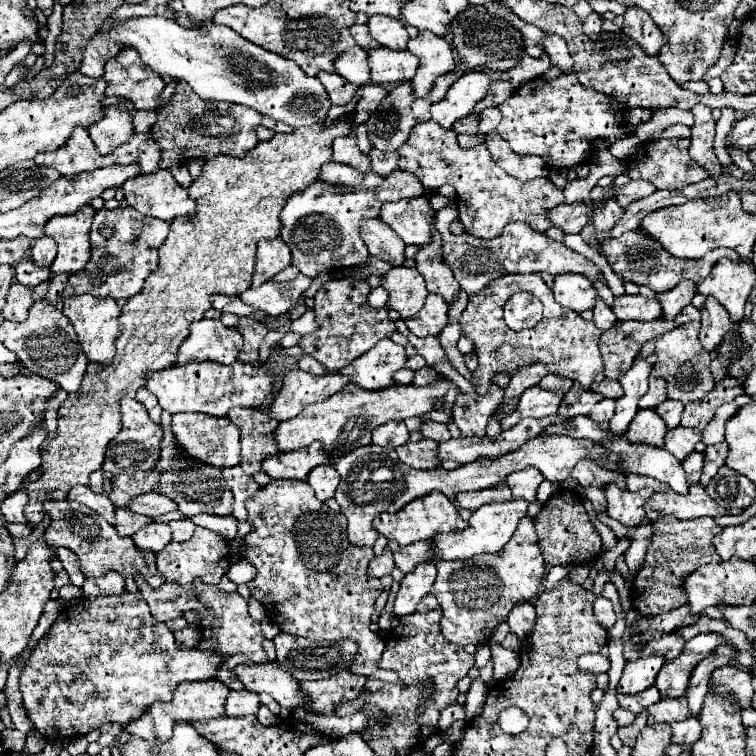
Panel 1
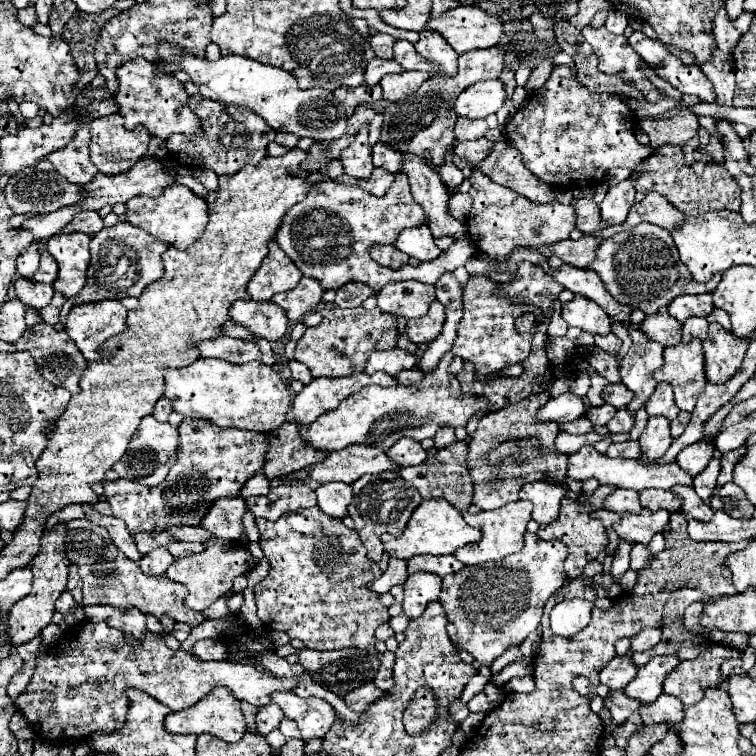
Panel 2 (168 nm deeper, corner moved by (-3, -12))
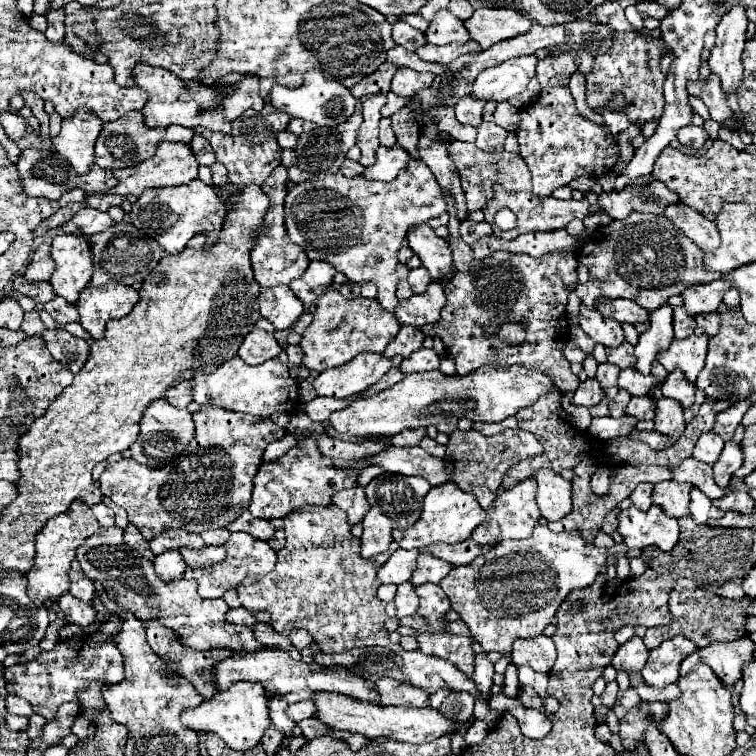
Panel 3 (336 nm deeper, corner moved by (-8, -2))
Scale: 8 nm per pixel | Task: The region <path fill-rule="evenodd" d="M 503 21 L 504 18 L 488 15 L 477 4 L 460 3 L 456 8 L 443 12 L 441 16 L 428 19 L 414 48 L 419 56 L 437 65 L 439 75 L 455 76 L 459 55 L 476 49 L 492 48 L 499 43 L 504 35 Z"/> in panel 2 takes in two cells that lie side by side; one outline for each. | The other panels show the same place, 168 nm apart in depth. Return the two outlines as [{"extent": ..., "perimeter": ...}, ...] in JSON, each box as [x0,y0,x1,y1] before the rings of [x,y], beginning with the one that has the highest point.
[{"extent":[425,3,504,55],"perimeter":[[[460,3],[456,8],[431,17],[425,29],[438,32],[459,55],[495,47],[504,35],[504,18],[490,16],[477,4]]]},{"extent":[414,30,459,76],"perimeter":[[[422,30],[418,42],[414,44],[416,53],[437,65],[437,73],[443,76],[455,76],[459,54],[450,47],[438,32]]]}]

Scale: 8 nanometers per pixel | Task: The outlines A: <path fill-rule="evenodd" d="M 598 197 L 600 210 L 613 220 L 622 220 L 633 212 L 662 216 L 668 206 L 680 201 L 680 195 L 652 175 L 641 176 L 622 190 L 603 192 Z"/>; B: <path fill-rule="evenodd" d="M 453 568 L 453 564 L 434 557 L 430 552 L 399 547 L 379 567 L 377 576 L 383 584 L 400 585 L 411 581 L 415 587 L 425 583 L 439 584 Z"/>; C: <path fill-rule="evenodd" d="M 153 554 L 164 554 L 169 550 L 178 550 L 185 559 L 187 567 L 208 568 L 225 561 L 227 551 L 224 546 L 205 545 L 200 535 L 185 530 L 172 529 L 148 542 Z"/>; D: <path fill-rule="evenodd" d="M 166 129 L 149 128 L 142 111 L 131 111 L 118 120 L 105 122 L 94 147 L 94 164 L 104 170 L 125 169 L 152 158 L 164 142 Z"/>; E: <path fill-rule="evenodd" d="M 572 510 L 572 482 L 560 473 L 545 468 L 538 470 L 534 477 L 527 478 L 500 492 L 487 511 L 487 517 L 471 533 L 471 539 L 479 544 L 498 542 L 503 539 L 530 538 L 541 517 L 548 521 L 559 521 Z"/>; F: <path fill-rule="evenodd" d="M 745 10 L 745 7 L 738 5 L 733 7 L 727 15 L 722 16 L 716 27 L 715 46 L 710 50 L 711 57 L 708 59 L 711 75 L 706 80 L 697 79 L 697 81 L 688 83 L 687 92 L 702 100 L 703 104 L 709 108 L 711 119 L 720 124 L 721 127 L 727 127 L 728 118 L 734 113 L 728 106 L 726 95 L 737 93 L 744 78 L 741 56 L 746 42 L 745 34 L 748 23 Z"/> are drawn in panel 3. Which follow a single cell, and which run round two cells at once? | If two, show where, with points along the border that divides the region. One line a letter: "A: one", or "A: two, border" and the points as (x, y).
A: one
B: two, border (420, 552), (416, 558), (415, 568), (409, 578), (410, 580)
C: two, border (206, 545), (200, 549), (185, 546), (179, 549)
D: one
E: two, border (534, 477), (537, 486), (534, 500), (542, 516)
F: two, border (711, 73), (718, 77), (721, 89), (725, 95)

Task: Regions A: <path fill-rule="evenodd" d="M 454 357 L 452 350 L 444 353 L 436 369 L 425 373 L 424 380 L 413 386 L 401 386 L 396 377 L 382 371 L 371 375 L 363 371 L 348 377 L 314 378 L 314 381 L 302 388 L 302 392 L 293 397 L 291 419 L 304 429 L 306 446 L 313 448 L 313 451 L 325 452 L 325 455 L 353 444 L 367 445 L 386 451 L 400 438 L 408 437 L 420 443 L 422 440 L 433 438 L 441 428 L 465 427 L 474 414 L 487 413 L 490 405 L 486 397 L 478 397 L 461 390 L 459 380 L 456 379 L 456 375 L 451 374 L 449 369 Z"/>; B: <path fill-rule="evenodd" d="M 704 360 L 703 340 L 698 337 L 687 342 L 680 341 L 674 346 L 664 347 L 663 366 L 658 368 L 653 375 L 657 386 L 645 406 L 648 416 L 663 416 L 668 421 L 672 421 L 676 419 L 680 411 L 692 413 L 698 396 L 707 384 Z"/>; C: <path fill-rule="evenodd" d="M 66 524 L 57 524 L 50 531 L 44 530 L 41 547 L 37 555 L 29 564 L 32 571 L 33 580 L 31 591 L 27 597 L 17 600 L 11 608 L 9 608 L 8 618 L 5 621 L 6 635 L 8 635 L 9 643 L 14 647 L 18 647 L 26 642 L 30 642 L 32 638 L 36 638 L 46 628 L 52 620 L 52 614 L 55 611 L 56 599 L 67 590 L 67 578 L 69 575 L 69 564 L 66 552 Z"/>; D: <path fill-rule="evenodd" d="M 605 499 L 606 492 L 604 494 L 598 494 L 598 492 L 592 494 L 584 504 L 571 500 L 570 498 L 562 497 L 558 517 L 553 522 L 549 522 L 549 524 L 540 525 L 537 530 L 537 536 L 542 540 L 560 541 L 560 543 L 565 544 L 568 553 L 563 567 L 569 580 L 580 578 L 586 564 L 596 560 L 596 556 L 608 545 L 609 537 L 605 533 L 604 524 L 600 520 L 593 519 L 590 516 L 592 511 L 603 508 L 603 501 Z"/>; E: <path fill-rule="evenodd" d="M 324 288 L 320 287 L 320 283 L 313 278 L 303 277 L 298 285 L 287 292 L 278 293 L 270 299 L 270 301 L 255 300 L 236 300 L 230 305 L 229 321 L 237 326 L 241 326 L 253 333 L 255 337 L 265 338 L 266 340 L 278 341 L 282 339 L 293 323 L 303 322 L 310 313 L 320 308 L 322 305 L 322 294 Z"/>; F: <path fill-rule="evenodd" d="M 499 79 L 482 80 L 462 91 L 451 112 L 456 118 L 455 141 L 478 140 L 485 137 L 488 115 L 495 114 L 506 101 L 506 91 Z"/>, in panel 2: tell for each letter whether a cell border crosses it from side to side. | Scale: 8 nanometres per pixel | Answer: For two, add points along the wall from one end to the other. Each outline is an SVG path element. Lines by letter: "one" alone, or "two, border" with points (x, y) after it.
A: two, border (398, 385), (364, 385), (350, 393), (330, 411), (325, 411), (318, 415), (303, 428)
B: two, border (657, 383), (664, 381), (672, 388), (674, 403), (681, 410)
C: one
D: one
E: two, border (268, 301), (274, 303), (284, 313), (290, 325)
F: two, border (456, 118), (470, 119), (484, 119)

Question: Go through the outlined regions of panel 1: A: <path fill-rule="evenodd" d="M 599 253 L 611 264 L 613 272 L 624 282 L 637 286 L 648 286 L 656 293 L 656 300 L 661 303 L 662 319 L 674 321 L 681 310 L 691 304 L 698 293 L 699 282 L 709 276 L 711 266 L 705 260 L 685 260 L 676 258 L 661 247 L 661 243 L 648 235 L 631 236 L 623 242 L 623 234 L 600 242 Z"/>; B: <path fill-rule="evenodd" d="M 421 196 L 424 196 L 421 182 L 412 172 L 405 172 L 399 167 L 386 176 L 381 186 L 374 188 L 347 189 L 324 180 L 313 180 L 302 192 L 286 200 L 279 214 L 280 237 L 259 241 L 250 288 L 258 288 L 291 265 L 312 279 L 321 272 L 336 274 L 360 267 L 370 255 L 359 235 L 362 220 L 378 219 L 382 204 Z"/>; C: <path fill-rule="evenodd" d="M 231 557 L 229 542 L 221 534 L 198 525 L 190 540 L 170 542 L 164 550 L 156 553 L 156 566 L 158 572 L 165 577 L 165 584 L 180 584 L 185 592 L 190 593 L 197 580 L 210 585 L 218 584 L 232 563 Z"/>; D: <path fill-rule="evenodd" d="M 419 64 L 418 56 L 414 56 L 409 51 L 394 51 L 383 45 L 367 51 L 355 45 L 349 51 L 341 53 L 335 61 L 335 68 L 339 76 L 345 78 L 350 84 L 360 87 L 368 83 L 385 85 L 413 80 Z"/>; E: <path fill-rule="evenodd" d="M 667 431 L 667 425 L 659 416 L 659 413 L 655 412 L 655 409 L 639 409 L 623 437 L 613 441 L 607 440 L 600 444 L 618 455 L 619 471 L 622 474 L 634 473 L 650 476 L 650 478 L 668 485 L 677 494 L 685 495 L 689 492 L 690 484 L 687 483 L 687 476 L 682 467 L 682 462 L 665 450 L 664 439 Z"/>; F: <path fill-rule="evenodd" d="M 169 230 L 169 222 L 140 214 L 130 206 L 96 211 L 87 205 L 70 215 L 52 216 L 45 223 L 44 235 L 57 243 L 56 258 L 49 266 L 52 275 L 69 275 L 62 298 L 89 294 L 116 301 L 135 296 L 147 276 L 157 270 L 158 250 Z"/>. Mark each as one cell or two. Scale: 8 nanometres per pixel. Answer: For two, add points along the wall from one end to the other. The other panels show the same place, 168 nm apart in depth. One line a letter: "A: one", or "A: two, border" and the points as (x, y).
A: two, border (697, 285), (691, 279), (685, 278), (681, 279), (670, 289), (656, 294)
B: two, border (280, 236), (290, 249), (292, 264)
C: one
D: two, border (368, 51), (367, 63), (370, 82)
E: two, border (623, 437), (632, 443), (646, 443), (654, 447), (664, 447)
F: two, border (96, 211), (92, 217), (89, 232), (88, 261), (80, 271), (69, 276)

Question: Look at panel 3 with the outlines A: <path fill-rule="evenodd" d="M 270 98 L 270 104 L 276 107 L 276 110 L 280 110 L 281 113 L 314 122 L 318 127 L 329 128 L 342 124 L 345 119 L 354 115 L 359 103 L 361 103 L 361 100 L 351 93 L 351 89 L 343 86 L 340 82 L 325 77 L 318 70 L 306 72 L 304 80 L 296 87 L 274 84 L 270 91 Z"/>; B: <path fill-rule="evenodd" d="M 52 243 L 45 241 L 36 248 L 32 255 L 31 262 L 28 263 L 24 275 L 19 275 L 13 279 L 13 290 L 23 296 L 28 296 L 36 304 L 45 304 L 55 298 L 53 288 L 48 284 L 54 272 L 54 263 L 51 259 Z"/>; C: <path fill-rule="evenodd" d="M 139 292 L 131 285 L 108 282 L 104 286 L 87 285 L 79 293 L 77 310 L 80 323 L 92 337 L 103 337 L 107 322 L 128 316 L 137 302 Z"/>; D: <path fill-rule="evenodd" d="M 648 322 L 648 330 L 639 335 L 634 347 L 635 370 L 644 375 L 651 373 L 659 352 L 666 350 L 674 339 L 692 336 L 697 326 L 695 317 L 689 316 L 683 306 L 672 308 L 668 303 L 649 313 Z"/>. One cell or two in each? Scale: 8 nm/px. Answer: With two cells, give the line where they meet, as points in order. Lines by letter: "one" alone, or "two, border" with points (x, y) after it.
A: one
B: two, border (24, 275), (29, 281), (47, 281)
C: one
D: two, border (674, 308), (672, 311), (674, 338)

